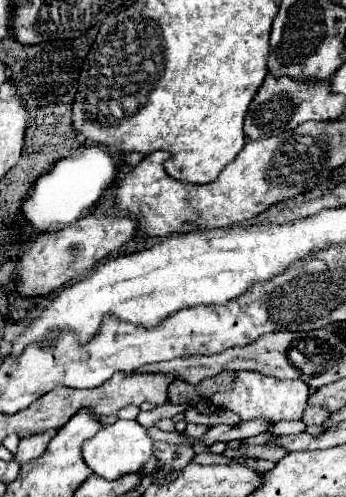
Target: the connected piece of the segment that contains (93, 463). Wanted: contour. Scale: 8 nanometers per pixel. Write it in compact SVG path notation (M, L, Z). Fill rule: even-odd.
M118 420L112 426L104 426L94 438L86 440L82 446L82 458L88 468L106 480L116 480L124 474L142 470L152 454L152 440L136 420Z

